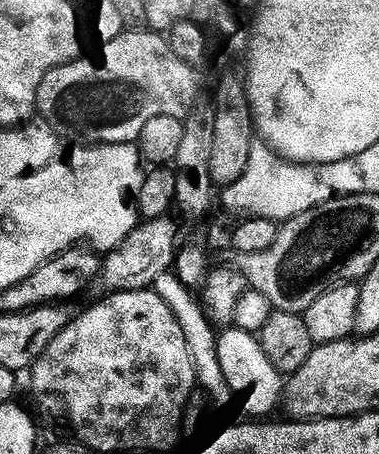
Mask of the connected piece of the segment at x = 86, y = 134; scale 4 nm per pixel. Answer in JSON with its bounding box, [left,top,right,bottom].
[38,28,199,145]

